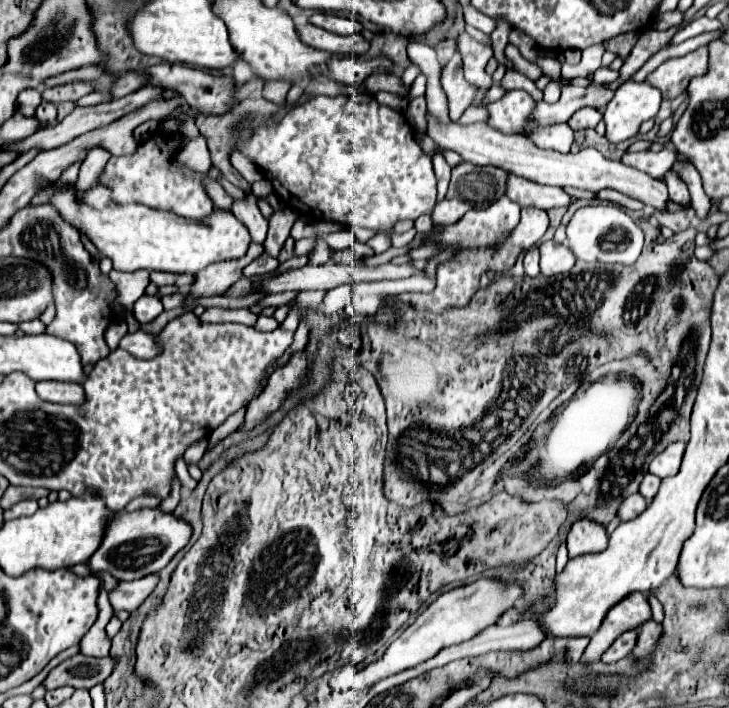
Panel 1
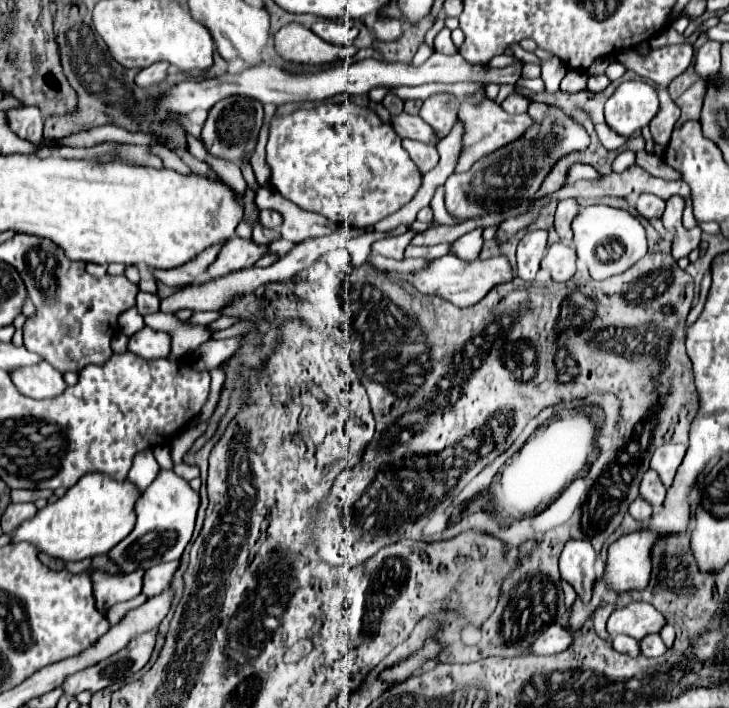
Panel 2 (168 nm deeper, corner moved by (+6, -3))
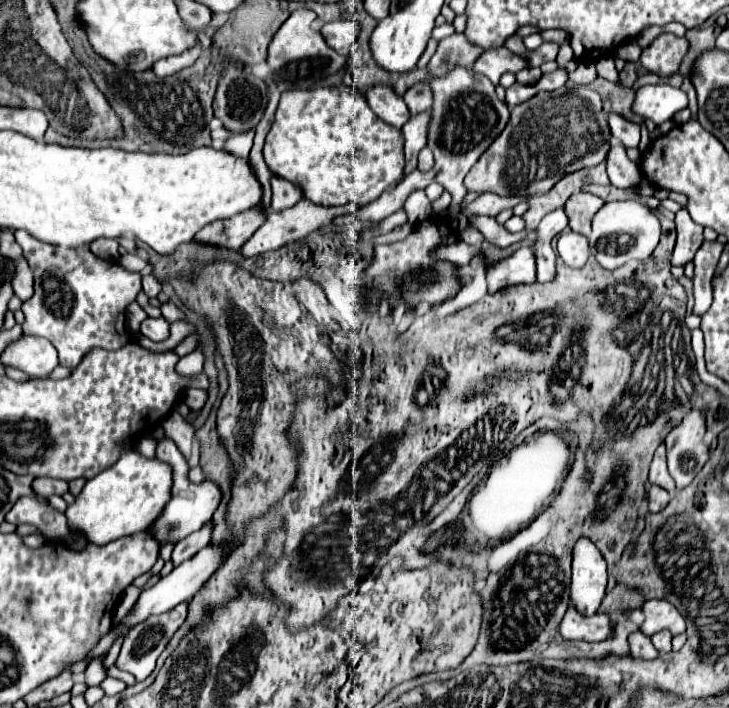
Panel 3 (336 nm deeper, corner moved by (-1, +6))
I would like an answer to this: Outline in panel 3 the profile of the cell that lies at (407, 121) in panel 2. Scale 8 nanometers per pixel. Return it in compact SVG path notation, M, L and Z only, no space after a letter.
M378 84L378 86L370 88L366 94L368 94L368 104L372 106L374 114L380 116L390 126L402 128L404 122L408 122L410 110L408 110L406 102L402 100L402 96L394 94L390 84Z

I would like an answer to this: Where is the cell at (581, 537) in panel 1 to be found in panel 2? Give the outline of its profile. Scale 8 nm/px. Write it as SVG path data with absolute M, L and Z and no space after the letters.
M585 539L567 541L559 559L561 577L573 585L577 597L585 603L593 595L593 583L597 581L597 555L593 545Z

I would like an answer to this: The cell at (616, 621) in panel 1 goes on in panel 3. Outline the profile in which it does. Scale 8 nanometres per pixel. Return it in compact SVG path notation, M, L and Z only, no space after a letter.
M646 600L642 604L642 612L644 612L644 622L640 626L640 632L646 636L652 636L666 628L672 634L680 634L686 630L682 614L668 600Z

